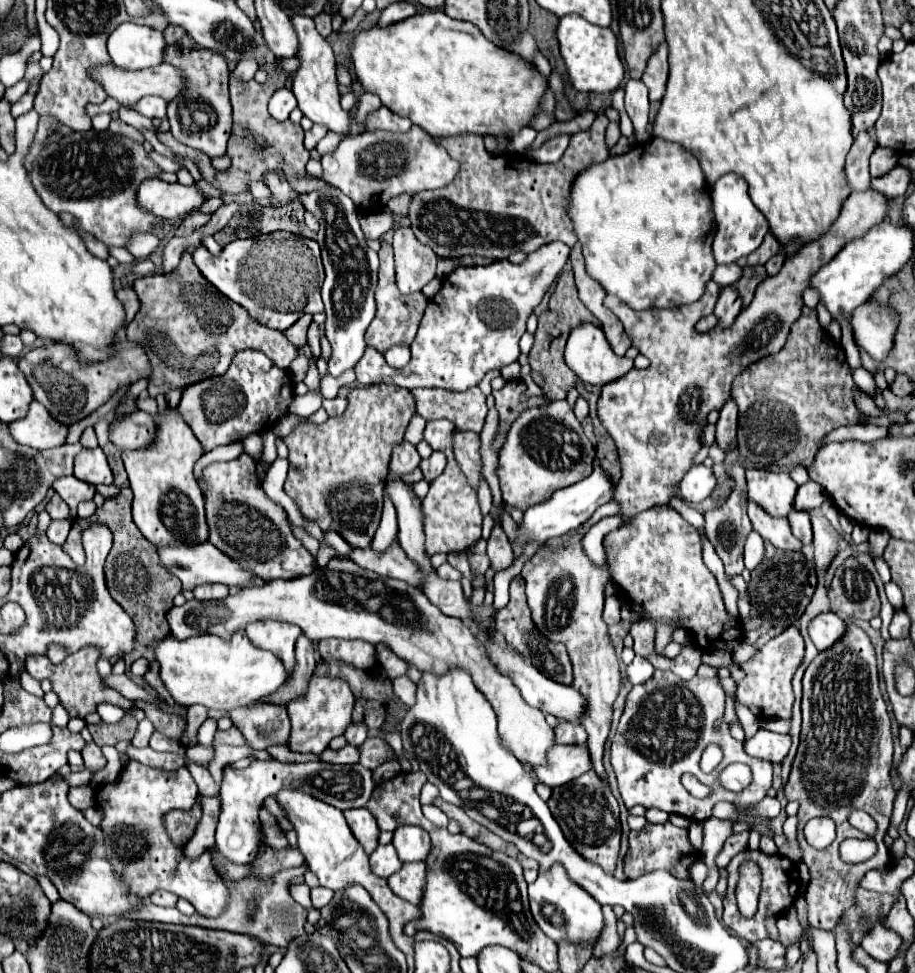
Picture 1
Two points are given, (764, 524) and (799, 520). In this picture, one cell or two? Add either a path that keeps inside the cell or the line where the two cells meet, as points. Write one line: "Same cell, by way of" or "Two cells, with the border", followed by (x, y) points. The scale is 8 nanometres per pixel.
Two cells, with the border (787, 517), (792, 533), (803, 543), (803, 546)

